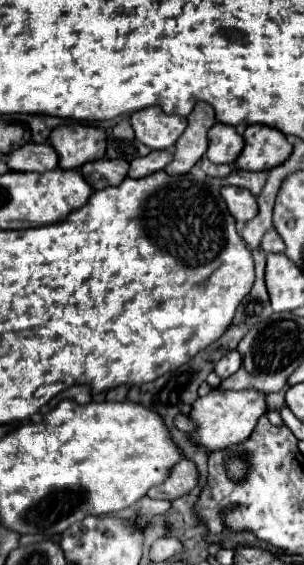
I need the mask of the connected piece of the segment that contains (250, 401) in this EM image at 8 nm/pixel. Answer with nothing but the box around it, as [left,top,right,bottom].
[190,389,268,451]

